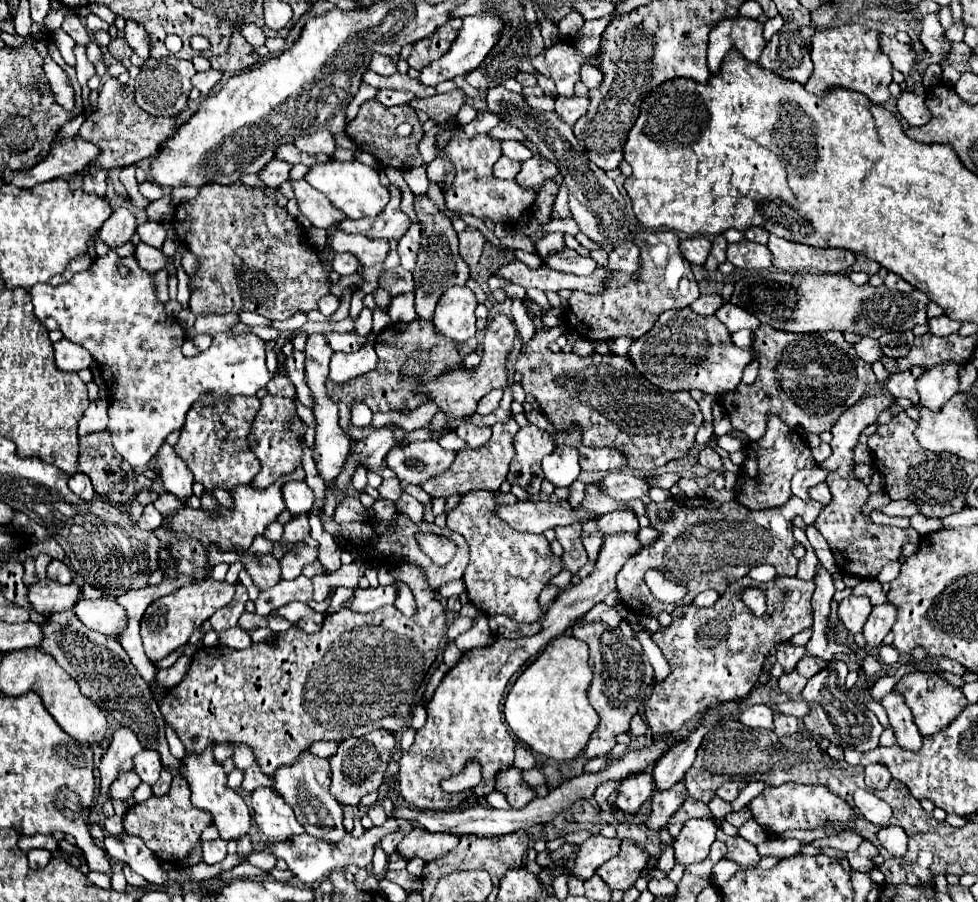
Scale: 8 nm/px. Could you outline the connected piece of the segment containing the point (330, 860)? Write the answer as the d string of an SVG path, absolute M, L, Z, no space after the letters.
M387 820L381 828L371 828L365 836L361 838L351 838L351 836L345 836L341 842L325 842L325 840L317 840L309 834L301 834L301 836L293 836L291 840L281 840L281 842L267 842L263 846L265 852L273 854L275 858L281 858L287 862L289 870L301 880L301 882L307 882L307 884L313 884L313 882L319 882L323 878L327 878L333 870L341 870L341 868L347 868L351 864L355 864L357 868L369 868L371 866L371 860L373 860L373 848L375 844L387 834L387 832L393 832L397 830L397 822L395 820Z

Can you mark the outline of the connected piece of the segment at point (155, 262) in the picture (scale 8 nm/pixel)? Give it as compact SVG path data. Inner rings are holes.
M143 242L135 248L135 258L139 260L139 266L143 266L143 270L147 270L147 272L165 270L165 266L169 262L169 258L163 254L163 250L143 244Z

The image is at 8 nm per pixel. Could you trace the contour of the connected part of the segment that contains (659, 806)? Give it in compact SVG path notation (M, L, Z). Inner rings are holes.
M679 782L669 790L657 790L651 798L651 808L653 810L651 810L651 816L647 820L647 826L653 828L655 832L659 832L661 826L667 826L669 816L681 808L685 798L687 798L685 782Z

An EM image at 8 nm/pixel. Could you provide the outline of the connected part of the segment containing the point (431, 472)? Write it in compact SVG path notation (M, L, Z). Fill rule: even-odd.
M425 440L393 448L385 460L403 484L421 486L431 476L445 474L451 468L455 456L455 450L441 448L437 440Z

